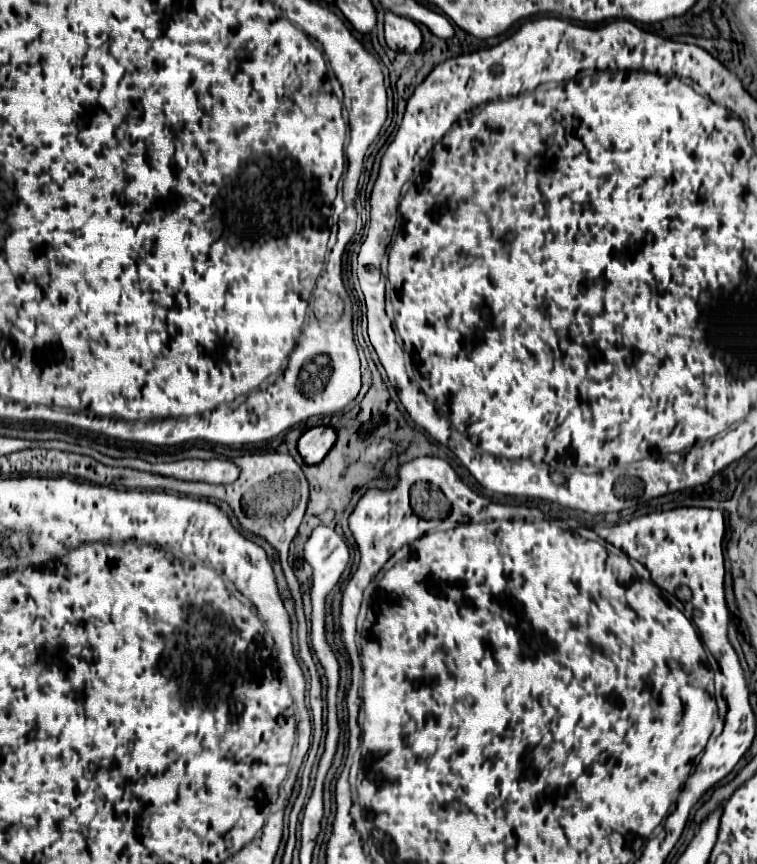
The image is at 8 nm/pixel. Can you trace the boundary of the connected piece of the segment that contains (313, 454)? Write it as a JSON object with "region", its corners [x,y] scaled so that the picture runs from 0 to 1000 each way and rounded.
{"region":[[[412,494],[394,508],[394,524],[404,538],[420,538],[444,510],[439,494]]]}

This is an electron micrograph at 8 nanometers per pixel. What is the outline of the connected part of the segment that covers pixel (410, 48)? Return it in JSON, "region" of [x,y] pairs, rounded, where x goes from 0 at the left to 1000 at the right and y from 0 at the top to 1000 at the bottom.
{"region":[[[513,13],[507,22],[507,45],[510,52],[520,59],[526,54],[534,61],[547,61],[557,50],[557,38],[547,24]]]}

